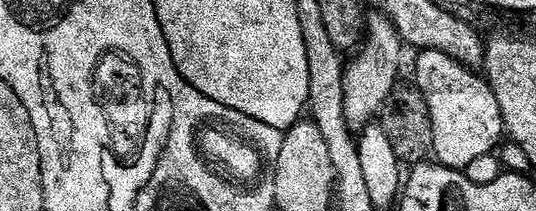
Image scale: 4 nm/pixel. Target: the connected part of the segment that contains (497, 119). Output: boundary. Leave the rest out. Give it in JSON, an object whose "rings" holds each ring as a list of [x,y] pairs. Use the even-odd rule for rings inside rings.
{"rings":[[[421,50],[415,56],[417,57],[415,85],[428,102],[432,120],[431,153],[433,155],[436,153],[435,161],[441,166],[448,166],[461,172],[467,171],[469,164],[473,160],[478,160],[478,156],[491,154],[501,145],[500,137],[503,139],[506,134],[502,108],[498,108],[498,100],[487,81],[475,69],[465,66],[457,58],[451,58],[446,52],[438,50]]]}

